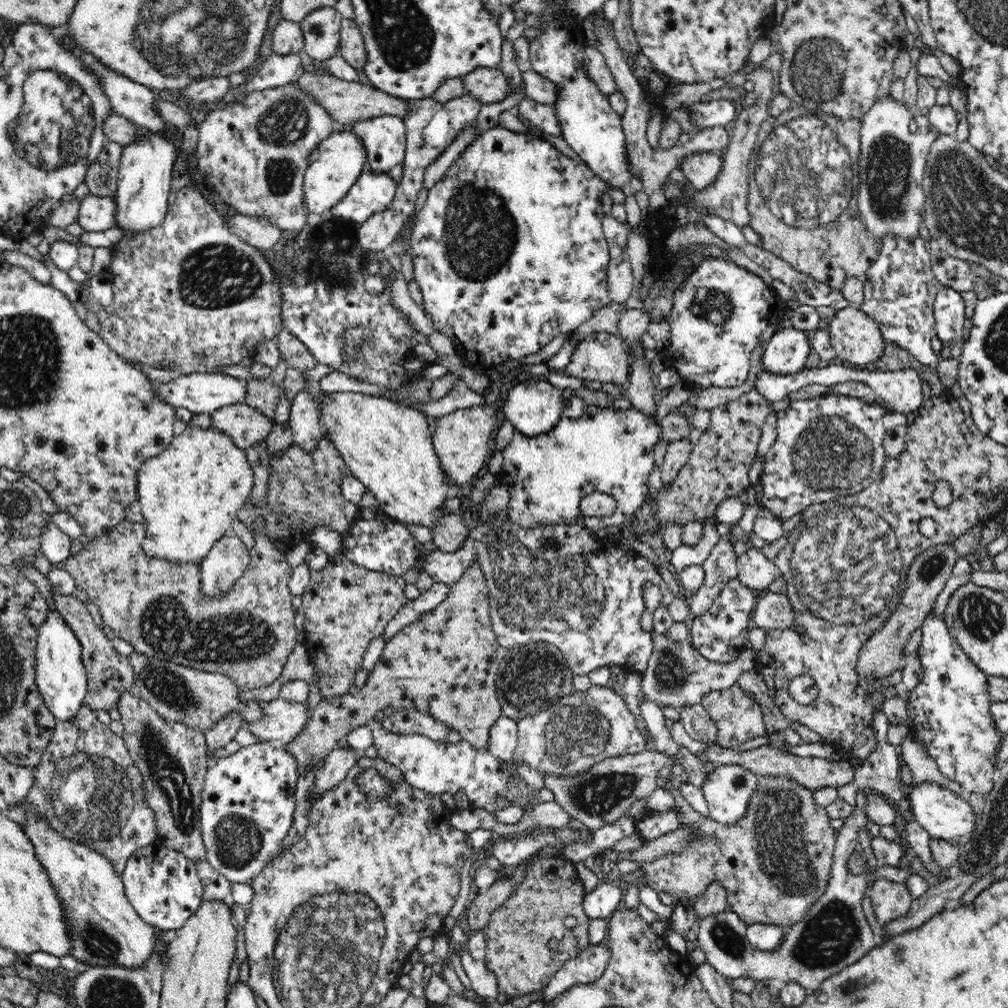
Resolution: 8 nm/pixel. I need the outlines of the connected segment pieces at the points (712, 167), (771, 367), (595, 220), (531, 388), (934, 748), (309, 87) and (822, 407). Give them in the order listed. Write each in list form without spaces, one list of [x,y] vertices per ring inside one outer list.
[[[713,151],[690,152],[682,156],[682,162],[676,166],[680,169],[693,188],[704,190],[710,186],[722,166],[722,155]]]
[[[795,327],[778,330],[762,356],[763,368],[772,374],[796,374],[805,368],[812,351],[808,332]]]
[[[503,126],[488,129],[474,139],[443,178],[428,191],[427,200],[417,214],[410,240],[409,252],[414,264],[414,281],[418,284],[419,291],[422,289],[426,314],[432,319],[436,331],[439,330],[452,339],[455,351],[466,364],[486,368],[508,360],[518,360],[528,354],[536,354],[559,334],[572,334],[580,324],[591,319],[594,312],[612,301],[608,295],[607,282],[610,251],[602,230],[602,220],[605,217],[600,203],[602,192],[608,192],[614,202],[623,204],[626,191],[608,187],[590,171],[584,161],[566,157],[552,143],[540,137],[513,132]]]
[[[548,380],[537,382],[522,381],[515,382],[508,389],[504,403],[504,414],[515,430],[529,437],[535,437],[552,430],[557,425],[560,417],[563,417],[564,398],[561,389],[552,385]]]
[[[932,612],[922,621],[921,644],[917,649],[920,654],[922,666],[924,666],[924,676],[922,681],[912,691],[907,698],[907,709],[909,718],[907,727],[913,728],[913,732],[923,742],[928,755],[940,766],[944,777],[962,784],[970,793],[988,795],[994,787],[992,782],[992,772],[997,768],[996,754],[1000,745],[1001,734],[994,729],[992,717],[990,717],[991,700],[986,689],[986,676],[968,658],[963,648],[955,641],[952,632],[940,617]]]
[[[320,70],[314,74],[305,72],[305,75],[296,83],[302,90],[309,92],[328,111],[337,127],[352,124],[360,118],[374,118],[384,115],[396,116],[405,120],[411,111],[411,104],[408,103],[408,100],[386,94],[372,84],[368,84],[367,81],[348,82]]]
[[[833,393],[816,396],[816,398],[790,401],[790,405],[777,415],[776,440],[765,454],[762,474],[756,483],[756,495],[761,506],[780,519],[792,518],[795,514],[804,513],[808,508],[813,508],[816,504],[828,504],[834,500],[842,500],[840,496],[852,496],[868,488],[868,486],[880,478],[882,469],[887,461],[883,440],[887,435],[887,418],[892,414],[893,412],[884,405],[884,401],[876,400],[874,403],[868,403],[863,398],[834,395]]]

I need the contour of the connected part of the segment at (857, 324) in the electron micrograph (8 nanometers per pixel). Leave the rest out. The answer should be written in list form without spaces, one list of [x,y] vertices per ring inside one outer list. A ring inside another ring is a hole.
[[[858,307],[836,311],[834,316],[824,323],[830,334],[830,341],[836,352],[836,361],[853,367],[871,367],[883,356],[886,342],[883,340],[879,326]]]

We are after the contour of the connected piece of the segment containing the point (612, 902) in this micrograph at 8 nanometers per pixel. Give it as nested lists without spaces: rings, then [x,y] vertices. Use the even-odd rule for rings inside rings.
[[[600,882],[590,893],[585,894],[583,909],[589,920],[608,920],[624,901],[625,885],[619,882]]]

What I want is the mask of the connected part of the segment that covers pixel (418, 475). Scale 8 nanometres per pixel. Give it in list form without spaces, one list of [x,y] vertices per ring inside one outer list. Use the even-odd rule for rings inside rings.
[[[337,392],[337,393],[323,393],[326,396],[326,406],[322,410],[323,421],[321,425],[323,426],[323,431],[329,432],[332,442],[335,443],[335,447],[341,454],[341,457],[345,460],[348,465],[351,474],[356,477],[364,486],[374,494],[376,502],[380,510],[383,510],[392,520],[396,522],[404,523],[406,525],[413,524],[418,526],[426,526],[432,530],[435,526],[439,525],[439,522],[451,512],[446,509],[446,502],[451,497],[456,497],[456,487],[452,486],[447,474],[444,472],[443,466],[440,464],[439,455],[436,454],[434,443],[433,443],[433,431],[428,425],[427,416],[409,407],[399,406],[390,400],[386,400],[382,396],[372,396],[366,395],[364,393],[354,393],[354,392]]]

